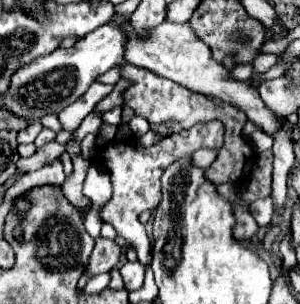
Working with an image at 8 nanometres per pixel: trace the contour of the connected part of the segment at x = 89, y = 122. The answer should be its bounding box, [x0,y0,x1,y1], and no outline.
[70,112,103,141]

